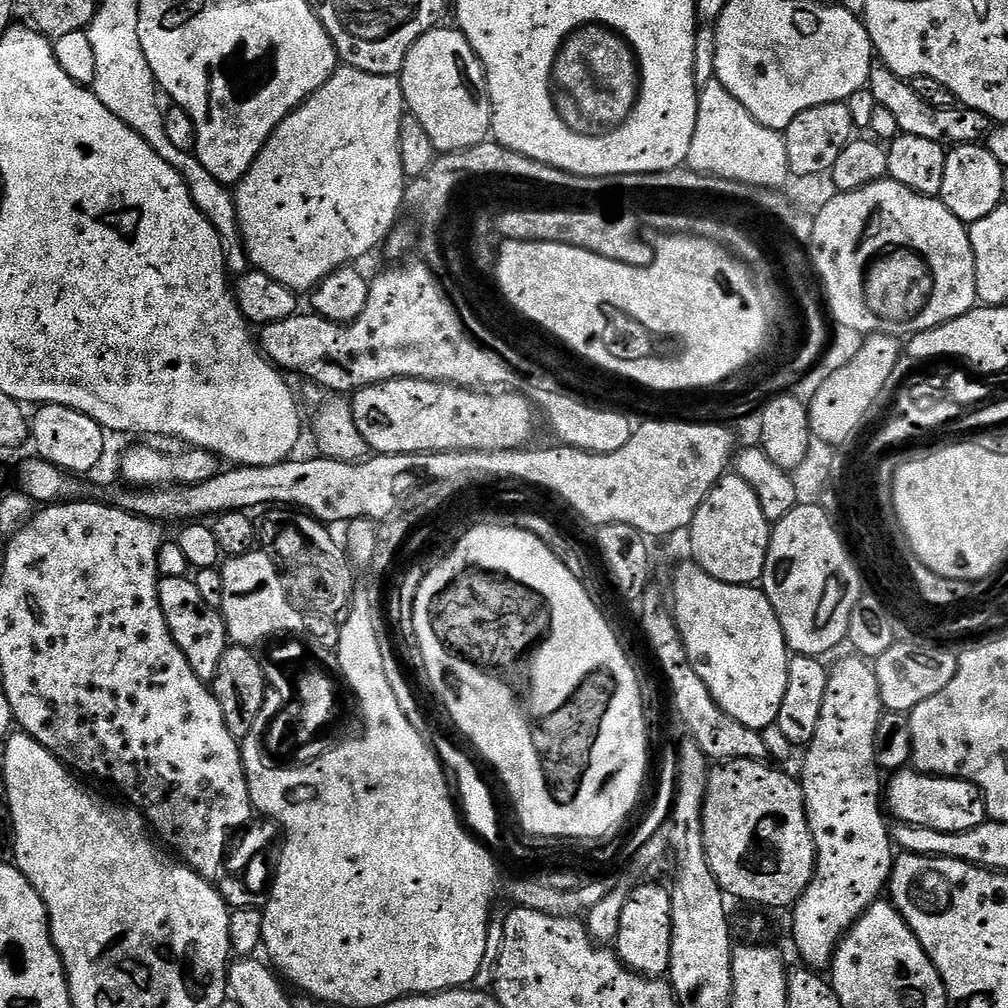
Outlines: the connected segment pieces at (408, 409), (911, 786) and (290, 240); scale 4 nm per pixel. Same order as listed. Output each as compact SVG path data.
M408 377L406 379L394 379L394 380L388 380L384 381L382 383L378 384L371 384L370 387L361 388L359 391L353 393L353 396L351 397L350 403L352 406L352 413L354 414L354 422L357 423L358 432L362 434L362 438L364 441L367 442L369 449L371 451L374 451L377 455L396 455L396 456L402 456L402 455L420 455L422 453L432 453L432 452L501 452L502 450L514 450L515 448L526 448L529 447L533 443L532 440L536 436L536 412L537 409L534 407L532 409L532 404L530 401L527 400L524 396L515 396L515 391L512 390L504 390L501 391L499 394L493 394L491 391L488 390L473 390L470 388L462 388L458 387L455 384L447 381L436 381L436 380L426 380L422 379L420 377Z
M901 770L886 784L886 804L892 807L896 820L910 826L922 826L939 832L974 830L989 819L984 791L969 780L934 776L919 770Z
M340 66L328 79L326 86L319 88L309 100L302 101L276 127L274 134L270 136L266 146L262 146L258 158L254 160L254 166L234 188L244 249L248 252L248 263L255 271L265 272L267 276L274 278L274 282L282 282L282 286L293 288L298 294L308 294L327 276L331 276L339 268L351 265L359 256L366 255L371 248L376 248L379 244L381 247L387 241L397 227L396 219L400 216L400 207L404 208L406 204L406 177L402 170L402 154L398 150L398 130L402 130L402 118L405 114L404 91L399 76L375 76L366 74L366 70Z

